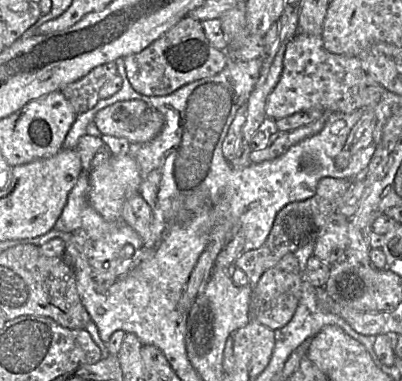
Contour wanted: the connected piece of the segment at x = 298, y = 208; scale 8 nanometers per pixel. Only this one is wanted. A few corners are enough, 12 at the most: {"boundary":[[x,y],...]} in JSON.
{"boundary":[[363,175],[321,179],[277,213],[265,243],[234,264],[254,287],[284,256],[315,242],[332,214],[358,209]]}

